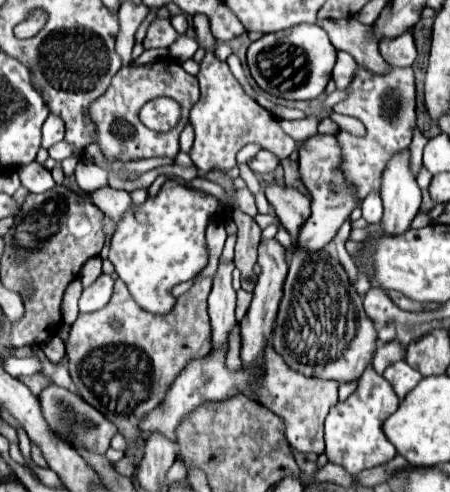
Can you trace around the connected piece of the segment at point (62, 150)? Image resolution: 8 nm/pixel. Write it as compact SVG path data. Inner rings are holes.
M61 140L59 144L55 144L55 146L51 146L48 150L49 156L53 158L53 160L57 160L57 162L61 162L61 160L65 160L65 158L69 158L69 156L77 156L79 152L69 144L69 142L65 142L65 140Z

